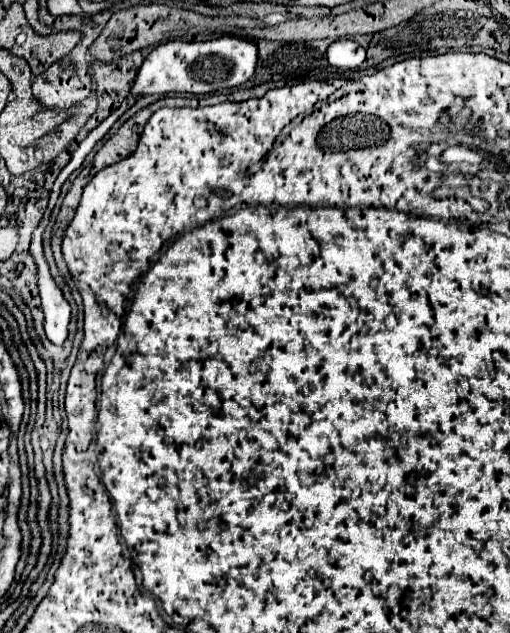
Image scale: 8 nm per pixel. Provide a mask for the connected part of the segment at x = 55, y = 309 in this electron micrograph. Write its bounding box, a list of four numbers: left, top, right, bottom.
[30,216,72,346]

